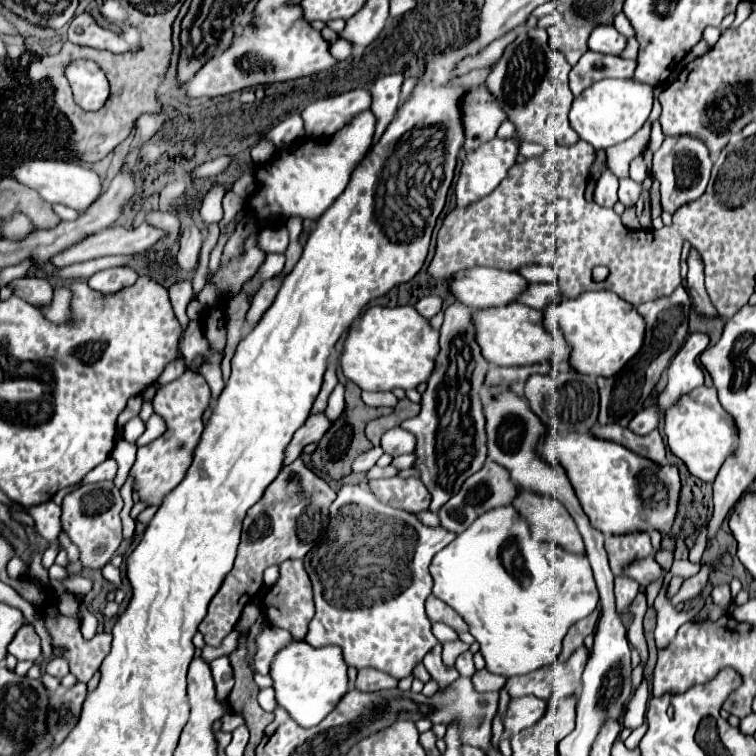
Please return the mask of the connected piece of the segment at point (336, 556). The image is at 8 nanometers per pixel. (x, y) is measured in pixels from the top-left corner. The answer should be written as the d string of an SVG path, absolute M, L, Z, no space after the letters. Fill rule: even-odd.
M344 485L338 491L338 497L330 507L330 517L332 529L328 527L326 531L330 537L326 537L304 557L316 603L316 615L310 623L306 643L314 647L338 645L344 651L344 661L358 669L374 667L394 675L396 679L410 677L424 655L438 645L424 607L428 595L432 593L428 565L432 557L456 535L444 527L426 527L414 513L376 501L374 495L360 485Z

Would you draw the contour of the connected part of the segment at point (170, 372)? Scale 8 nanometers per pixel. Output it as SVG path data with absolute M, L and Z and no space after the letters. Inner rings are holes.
M181 356L179 359L169 363L158 380L155 382L155 387L158 390L161 386L177 379L185 372L185 359Z

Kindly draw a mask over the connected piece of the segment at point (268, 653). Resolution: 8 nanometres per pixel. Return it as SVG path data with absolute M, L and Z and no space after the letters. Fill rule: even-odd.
M264 625L264 631L256 639L258 653L254 659L254 669L262 675L270 675L270 659L274 659L274 651L278 651L278 647L286 647L286 643L292 643L292 641L298 641L298 639L294 639L288 631Z

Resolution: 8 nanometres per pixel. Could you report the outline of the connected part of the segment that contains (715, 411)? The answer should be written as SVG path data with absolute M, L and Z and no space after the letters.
M698 387L690 395L684 395L674 407L666 411L664 417L664 433L666 433L666 443L668 449L680 457L688 471L706 481L712 483L728 455L736 451L738 445L738 431L734 417L726 413L726 409L718 401L718 391L716 387Z

